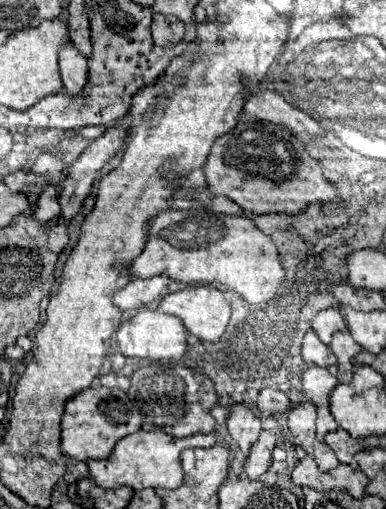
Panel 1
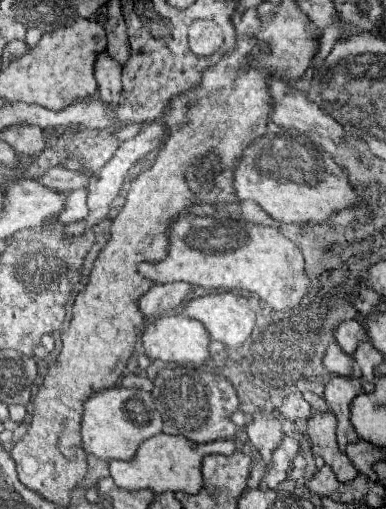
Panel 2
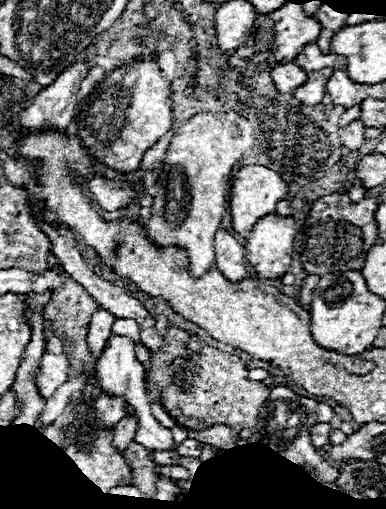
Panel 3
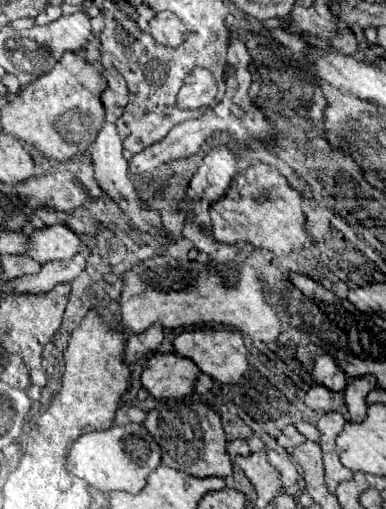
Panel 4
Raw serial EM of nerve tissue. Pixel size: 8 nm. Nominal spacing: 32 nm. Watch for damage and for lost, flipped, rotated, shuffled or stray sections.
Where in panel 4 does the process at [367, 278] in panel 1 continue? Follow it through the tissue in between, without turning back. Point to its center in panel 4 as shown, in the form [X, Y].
[384, 300]

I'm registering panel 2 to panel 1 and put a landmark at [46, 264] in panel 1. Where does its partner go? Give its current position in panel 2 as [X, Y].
[73, 265]

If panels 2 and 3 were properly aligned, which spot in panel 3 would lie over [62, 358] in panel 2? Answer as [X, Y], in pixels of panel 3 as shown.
[276, 361]

